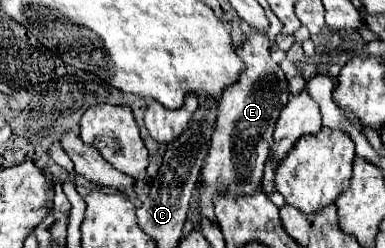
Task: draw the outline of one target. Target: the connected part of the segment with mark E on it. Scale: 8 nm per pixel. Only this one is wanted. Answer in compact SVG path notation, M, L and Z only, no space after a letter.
M251 33L245 43L237 47L237 55L245 61L245 71L239 81L223 91L219 101L219 115L215 119L215 129L209 143L209 153L201 169L199 183L203 187L197 205L199 213L215 223L213 197L219 193L233 193L235 197L253 195L263 179L265 161L271 149L271 135L279 119L281 109L287 105L289 89L285 73L277 63L273 63L269 53L269 39L261 33Z

